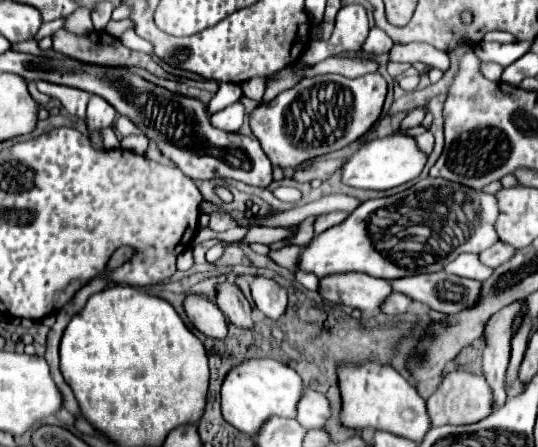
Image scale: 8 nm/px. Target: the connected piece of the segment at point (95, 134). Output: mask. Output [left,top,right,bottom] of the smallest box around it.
[87,96,117,150]

